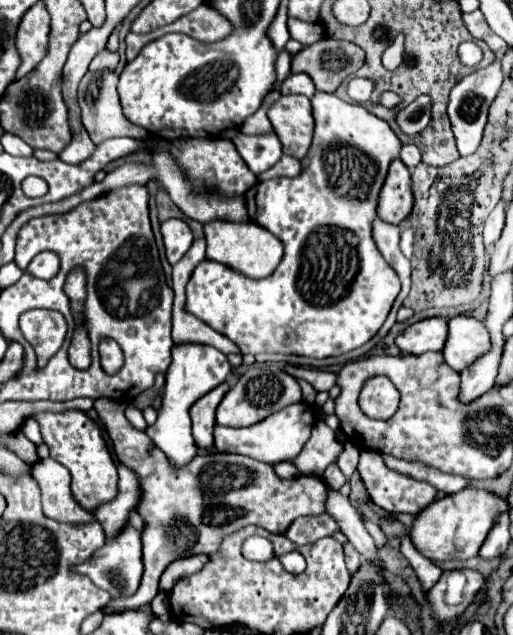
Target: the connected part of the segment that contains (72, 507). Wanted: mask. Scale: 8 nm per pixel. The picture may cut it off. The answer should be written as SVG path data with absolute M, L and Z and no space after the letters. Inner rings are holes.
M51 457L39 459L31 465L31 473L41 487L42 508L47 517L69 525L95 521L95 517L83 511L74 500L70 488L70 473L61 463Z

